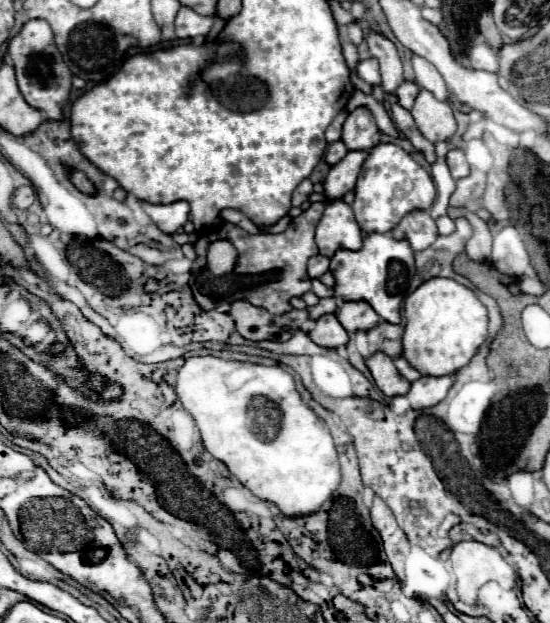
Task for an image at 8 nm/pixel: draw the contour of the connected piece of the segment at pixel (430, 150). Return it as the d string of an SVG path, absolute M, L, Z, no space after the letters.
M389 93L389 95L387 95L387 101L391 103L391 113L393 113L391 117L393 117L393 123L397 125L397 129L413 143L413 147L415 147L417 151L421 151L421 153L425 155L425 159L427 159L429 163L433 163L433 161L435 161L435 147L433 147L431 141L427 141L427 139L419 133L411 111L407 111L405 107L399 105L395 93Z

